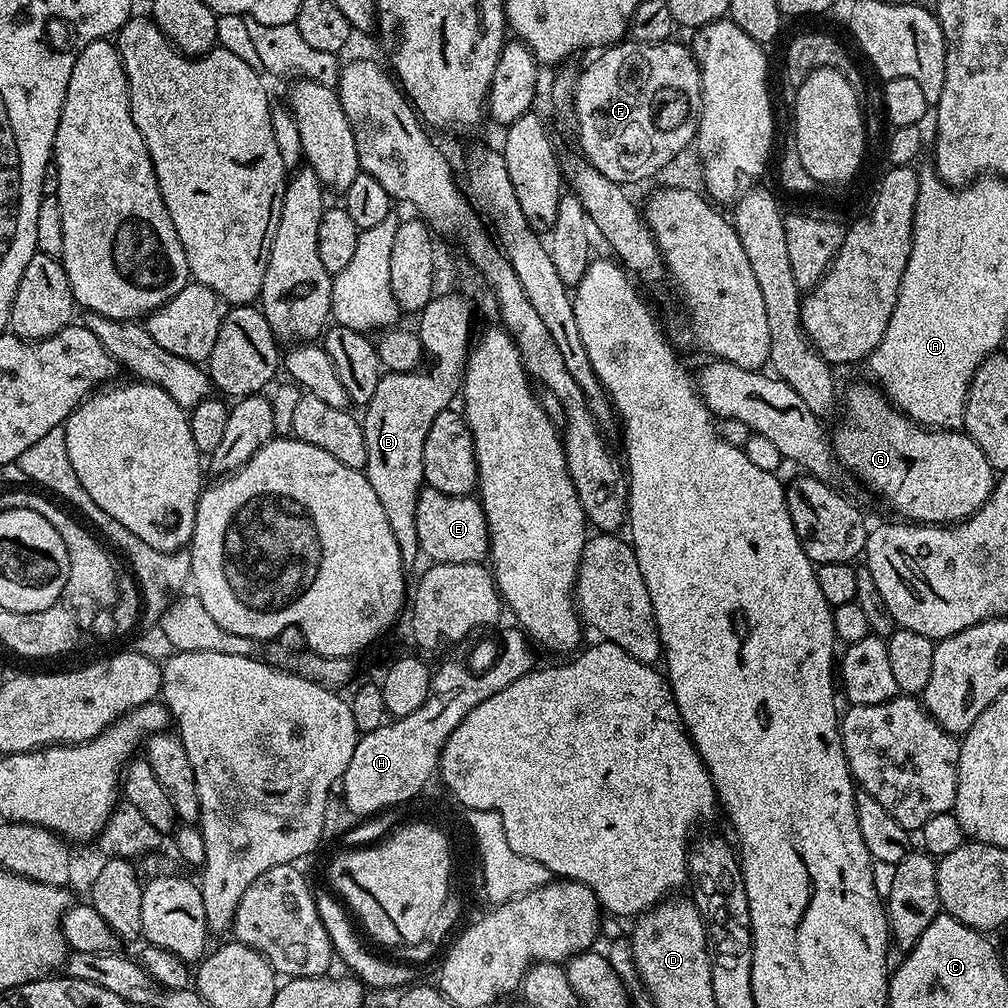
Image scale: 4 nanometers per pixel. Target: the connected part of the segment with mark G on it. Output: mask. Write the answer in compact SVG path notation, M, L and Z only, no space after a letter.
M875 383L852 384L848 388L848 393L843 393L842 404L844 400L844 421L836 428L836 433L832 432L830 441L833 450L836 452L836 458L840 461L841 469L856 472L856 476L862 483L868 484L868 488L876 496L881 496L894 511L897 517L903 518L908 522L919 522L922 524L950 524L965 520L967 516L973 516L983 504L988 501L992 488L996 485L997 473L994 471L991 462L978 450L978 442L974 442L963 430L941 430L939 428L925 428L922 424L915 424L913 420L908 419L900 409L892 405L891 400L880 391Z

